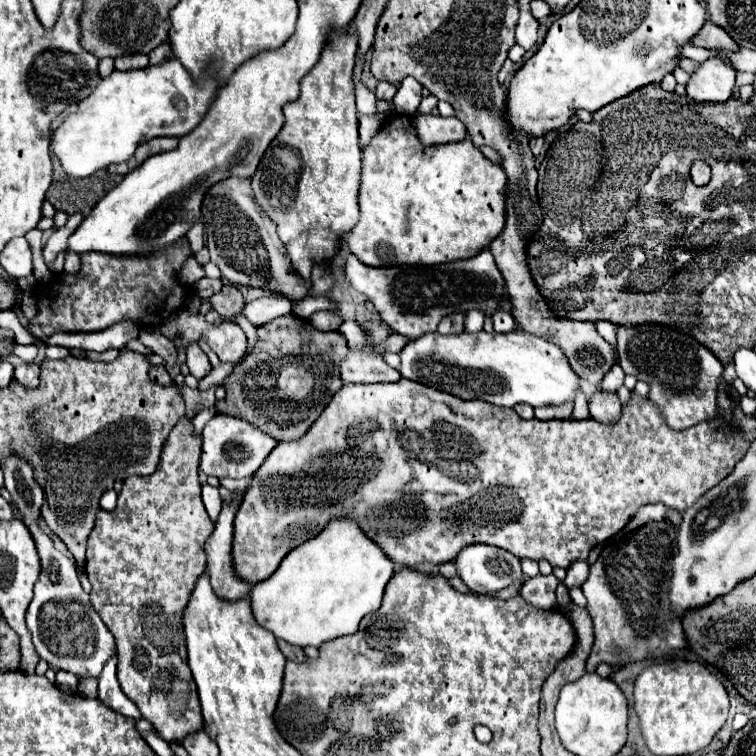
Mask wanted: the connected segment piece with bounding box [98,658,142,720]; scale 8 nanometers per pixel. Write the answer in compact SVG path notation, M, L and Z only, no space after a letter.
M116 658L108 660L108 664L104 666L104 672L98 678L98 698L108 708L112 708L112 710L116 710L128 718L134 718L134 720L142 718L136 704L122 692L120 684L116 680Z

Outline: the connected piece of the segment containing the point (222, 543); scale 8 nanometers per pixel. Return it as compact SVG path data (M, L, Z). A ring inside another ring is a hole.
M238 494L230 506L222 508L222 512L216 520L216 528L204 544L206 572L210 578L212 590L218 598L228 600L228 602L246 598L252 588L250 584L246 584L244 580L234 576L232 556L230 556L232 554L232 530L234 530L232 522L234 522L236 510L240 506L240 500L242 500L242 494Z

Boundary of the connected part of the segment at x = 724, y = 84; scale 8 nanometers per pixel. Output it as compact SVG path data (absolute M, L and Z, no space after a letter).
M708 58L690 72L686 94L696 102L722 102L732 96L736 70L720 58Z

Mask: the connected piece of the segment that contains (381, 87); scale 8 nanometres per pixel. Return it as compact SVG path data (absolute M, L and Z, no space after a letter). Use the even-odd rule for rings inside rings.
M380 82L376 88L376 98L378 100L392 100L396 94L396 86L390 82Z

